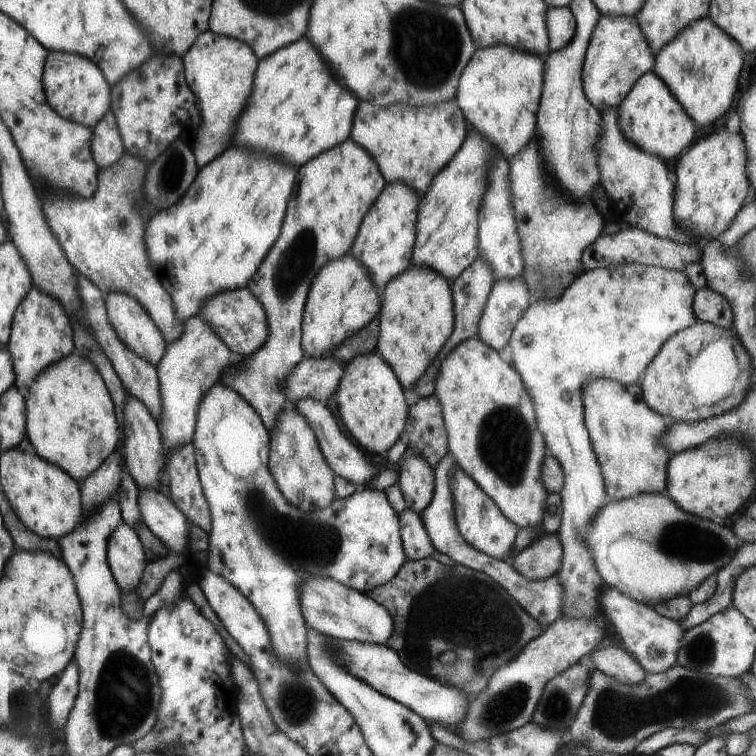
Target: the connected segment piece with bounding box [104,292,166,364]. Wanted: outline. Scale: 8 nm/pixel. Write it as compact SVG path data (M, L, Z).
M108 292L104 295L108 320L120 338L134 354L158 364L164 356L166 342L162 332L146 308L126 292Z

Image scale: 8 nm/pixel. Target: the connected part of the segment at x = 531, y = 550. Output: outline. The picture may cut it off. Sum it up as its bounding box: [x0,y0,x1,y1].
[509,532,563,580]

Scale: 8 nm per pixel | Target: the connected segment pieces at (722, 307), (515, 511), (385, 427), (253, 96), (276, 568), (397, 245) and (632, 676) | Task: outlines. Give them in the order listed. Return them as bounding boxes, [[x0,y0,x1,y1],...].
[[693,286,734,330],[434,336,547,528],[336,352,410,454],[234,36,358,166],[192,386,406,666],[349,182,420,294],[590,646,647,686]]

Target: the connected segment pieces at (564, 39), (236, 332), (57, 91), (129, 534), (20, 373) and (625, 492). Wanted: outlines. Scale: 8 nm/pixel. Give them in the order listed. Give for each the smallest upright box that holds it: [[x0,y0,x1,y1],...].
[[546,6,576,51],[198,287,268,354],[43,52,111,128],[108,522,147,592],[7,286,74,388],[582,378,675,500]]

